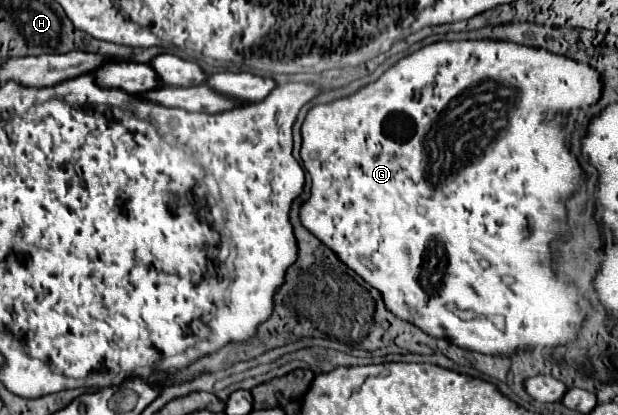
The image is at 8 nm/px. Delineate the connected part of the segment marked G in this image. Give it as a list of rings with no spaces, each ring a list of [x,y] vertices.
[[[440,41],[440,43],[432,43],[432,45],[426,45],[422,47],[420,51],[400,59],[394,67],[390,67],[376,83],[372,85],[366,85],[362,89],[358,89],[354,95],[346,97],[346,99],[338,99],[330,105],[316,105],[314,109],[308,111],[306,115],[306,121],[302,125],[302,151],[300,151],[300,157],[302,157],[302,163],[304,163],[304,169],[312,175],[312,197],[300,207],[300,219],[302,219],[302,225],[314,233],[324,245],[328,245],[350,269],[354,269],[366,283],[370,283],[372,287],[376,287],[378,291],[382,291],[382,297],[384,297],[384,303],[386,307],[402,317],[404,321],[410,321],[414,325],[418,325],[422,331],[426,331],[428,335],[432,337],[446,337],[450,339],[452,343],[464,347],[464,349],[476,349],[480,353],[488,353],[488,355],[514,355],[518,349],[528,349],[528,347],[556,347],[556,345],[566,345],[574,339],[574,333],[578,329],[578,323],[582,321],[582,313],[580,313],[580,307],[576,305],[580,295],[576,291],[574,285],[564,285],[556,279],[556,275],[552,273],[552,269],[546,265],[546,261],[550,259],[550,241],[554,239],[564,239],[564,235],[568,233],[568,225],[564,223],[566,221],[566,209],[562,205],[560,209],[560,203],[562,199],[570,197],[572,193],[580,191],[582,183],[584,183],[584,173],[580,171],[578,163],[574,161],[574,157],[570,155],[568,151],[568,145],[566,145],[566,137],[568,137],[568,127],[566,127],[566,119],[560,117],[562,113],[566,111],[574,111],[574,109],[580,109],[580,107],[588,107],[592,103],[596,103],[602,95],[602,79],[600,79],[600,73],[596,69],[592,69],[590,65],[584,65],[584,63],[576,63],[568,57],[562,57],[562,55],[554,55],[550,51],[544,51],[544,49],[534,49],[534,47],[524,47],[524,45],[514,45],[514,43],[508,43],[508,41]]]

